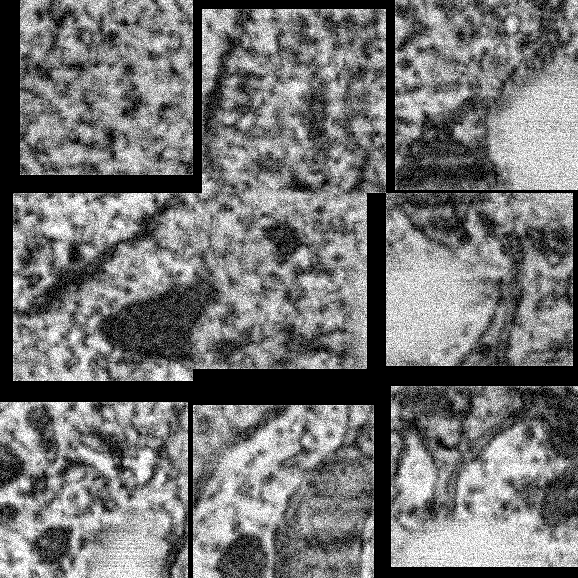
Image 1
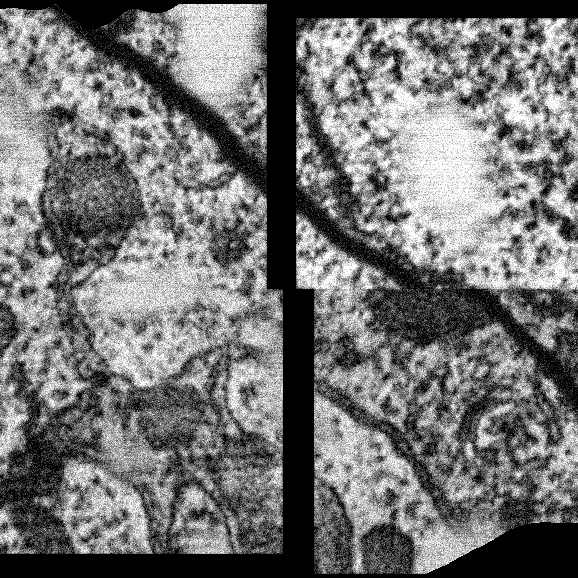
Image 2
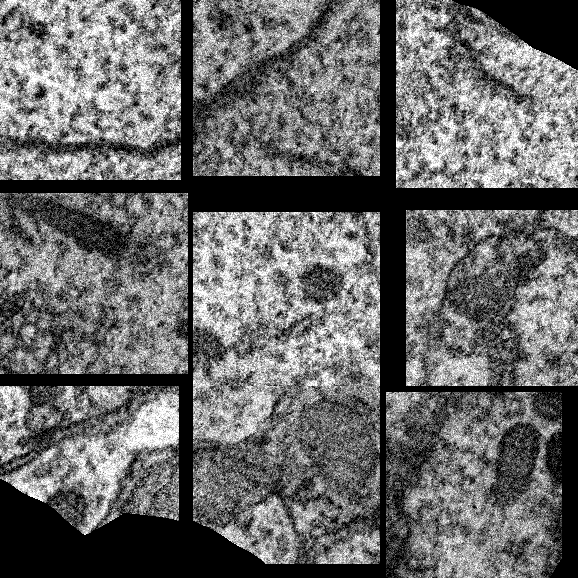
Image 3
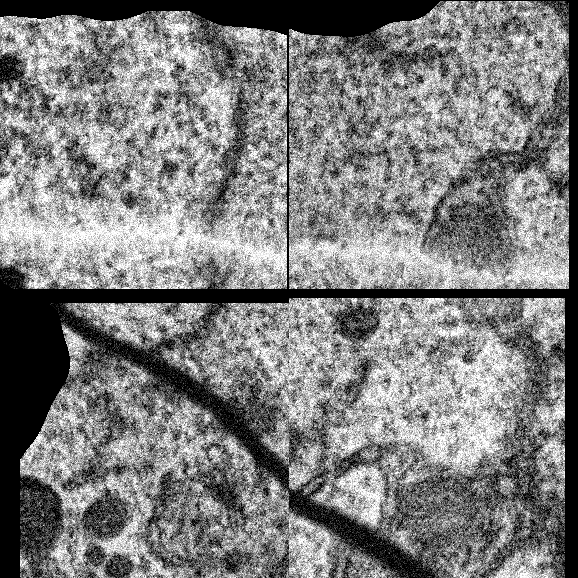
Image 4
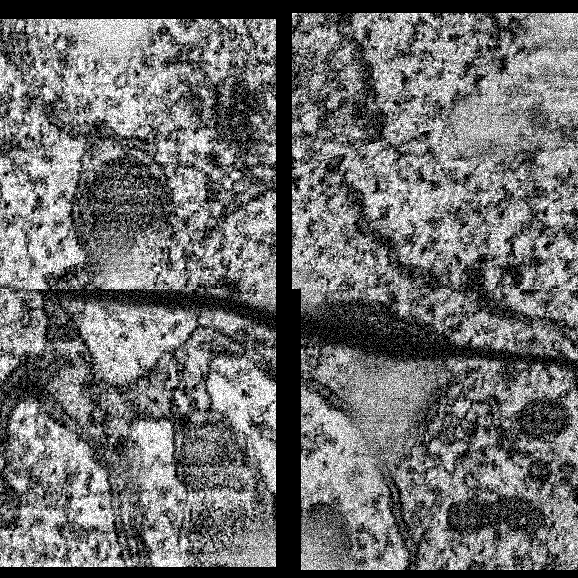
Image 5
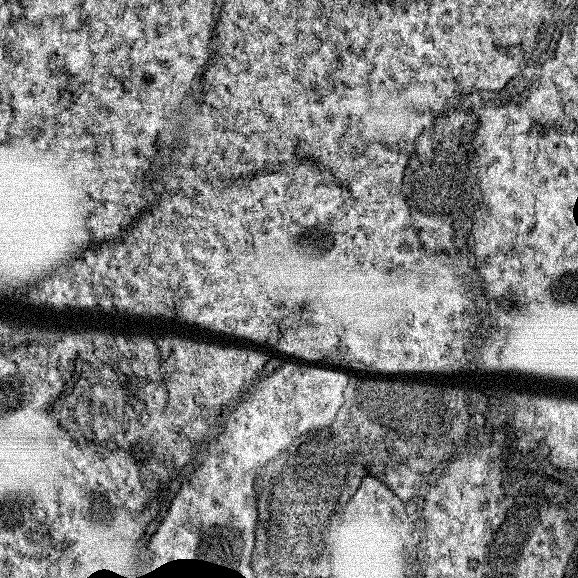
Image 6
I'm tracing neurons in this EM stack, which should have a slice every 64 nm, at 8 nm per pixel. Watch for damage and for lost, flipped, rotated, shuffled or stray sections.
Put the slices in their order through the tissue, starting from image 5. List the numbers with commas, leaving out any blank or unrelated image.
5, 1, 2, 4, 6, 3

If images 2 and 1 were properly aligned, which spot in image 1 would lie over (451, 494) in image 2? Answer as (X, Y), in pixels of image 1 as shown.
(180, 517)

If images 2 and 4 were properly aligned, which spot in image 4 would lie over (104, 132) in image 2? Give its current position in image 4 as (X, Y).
(451, 183)

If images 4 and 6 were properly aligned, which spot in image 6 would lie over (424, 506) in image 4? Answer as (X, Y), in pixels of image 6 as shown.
(383, 389)

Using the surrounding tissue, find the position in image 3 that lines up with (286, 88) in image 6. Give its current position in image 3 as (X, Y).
(364, 101)

